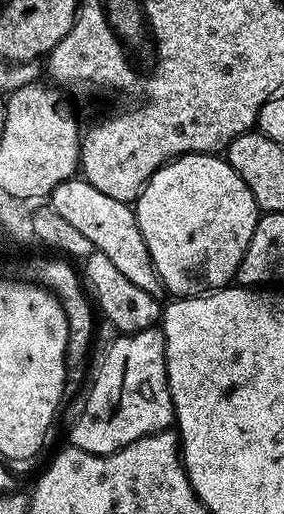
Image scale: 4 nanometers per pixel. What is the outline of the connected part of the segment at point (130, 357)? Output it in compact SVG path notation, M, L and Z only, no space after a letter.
M157 326L137 331L131 335L119 334L115 345L108 355L97 364L98 376L94 379L94 388L70 431L69 442L81 451L93 455L111 455L145 435L167 430L175 422L174 402L170 396L170 382L166 372L166 338Z

